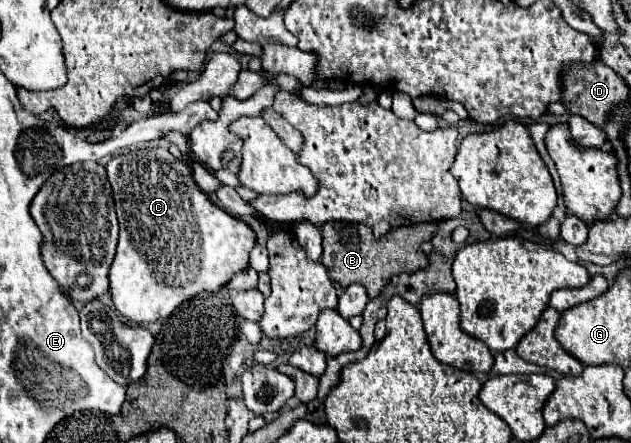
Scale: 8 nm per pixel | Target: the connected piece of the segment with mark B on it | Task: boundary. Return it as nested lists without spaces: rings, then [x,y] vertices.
[[[333,221],[321,227],[323,233],[323,257],[321,263],[331,269],[331,279],[341,287],[349,287],[351,283],[359,283],[367,289],[369,297],[377,297],[391,281],[393,275],[399,273],[413,273],[425,269],[429,265],[429,255],[421,249],[425,241],[431,241],[433,233],[437,231],[435,223],[415,225],[415,227],[399,227],[393,229],[387,237],[375,239],[371,229],[361,223],[347,223],[347,221]]]

